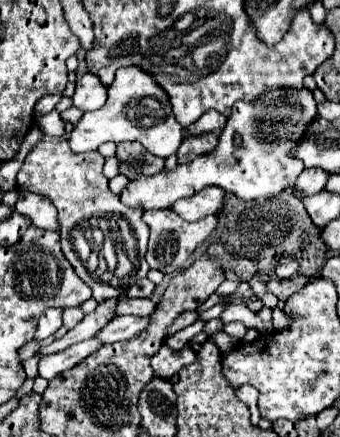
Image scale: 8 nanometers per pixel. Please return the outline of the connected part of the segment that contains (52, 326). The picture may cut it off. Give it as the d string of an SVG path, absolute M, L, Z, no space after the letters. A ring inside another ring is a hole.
M51 307L49 311L45 311L45 315L41 315L39 327L37 327L37 333L35 333L35 339L51 337L61 327L61 311L63 309L59 309L59 307Z

